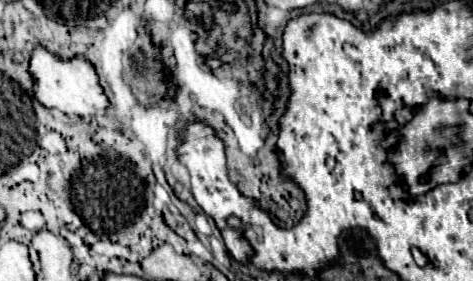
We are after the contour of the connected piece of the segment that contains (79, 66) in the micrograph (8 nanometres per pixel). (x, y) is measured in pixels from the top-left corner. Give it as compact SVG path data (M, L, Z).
M37 46L31 52L29 72L33 78L35 98L49 110L53 108L67 116L81 116L85 120L93 120L97 114L103 114L111 106L107 94L103 92L103 86L99 84L95 66L89 60L83 60L83 56L73 56L63 60L61 56L49 52L47 48Z

